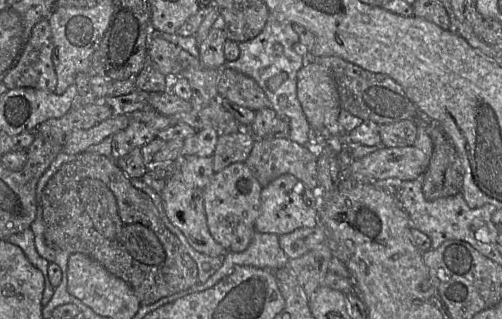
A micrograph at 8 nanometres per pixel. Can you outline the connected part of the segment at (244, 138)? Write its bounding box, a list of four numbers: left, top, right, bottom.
[213,129,256,173]

